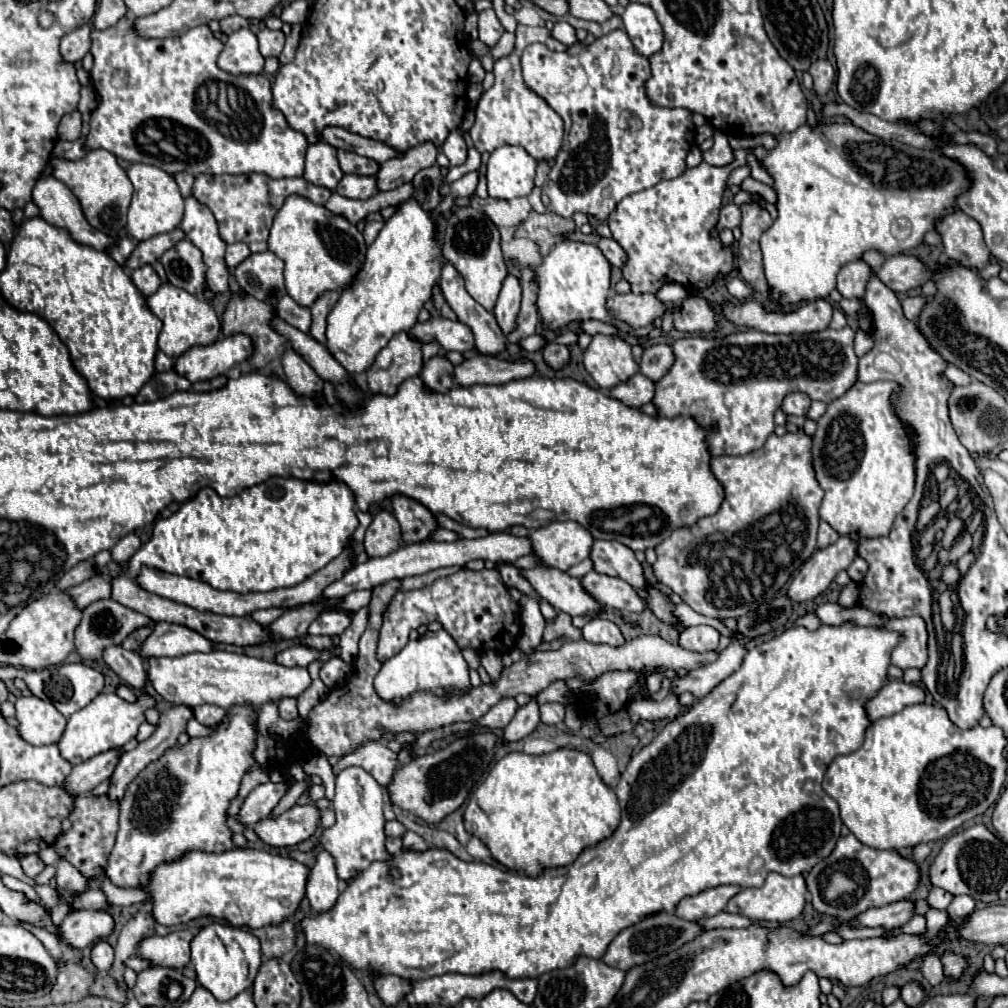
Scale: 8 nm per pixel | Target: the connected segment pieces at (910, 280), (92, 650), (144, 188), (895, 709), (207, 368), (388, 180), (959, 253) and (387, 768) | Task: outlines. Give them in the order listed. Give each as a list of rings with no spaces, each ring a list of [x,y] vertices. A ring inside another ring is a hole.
[[[894,255],[894,257],[888,257],[880,267],[878,279],[894,293],[906,293],[924,283],[926,271],[916,257]]]
[[[112,599],[94,601],[94,603],[90,603],[90,605],[82,611],[82,621],[80,621],[80,625],[76,627],[76,631],[74,631],[74,637],[76,637],[76,641],[74,641],[74,643],[76,643],[76,653],[78,653],[84,661],[98,661],[98,659],[102,659],[106,647],[122,645],[124,639],[126,639],[130,633],[134,633],[136,629],[140,629],[140,627],[154,627],[154,625],[156,625],[156,623],[154,623],[150,617],[146,617],[146,615],[142,615],[142,613],[138,613],[138,611],[132,611],[132,609],[120,605],[120,603],[112,601]]]
[[[132,163],[126,173],[134,185],[134,195],[132,195],[132,203],[128,209],[128,223],[126,223],[128,235],[134,237],[136,241],[144,241],[154,235],[176,229],[184,215],[184,199],[178,191],[174,177],[162,171],[160,167],[146,165],[146,163]]]
[[[888,681],[872,699],[866,701],[866,715],[870,721],[890,717],[900,713],[908,705],[916,705],[924,701],[924,691],[920,687],[908,685],[904,681]]]
[[[234,335],[234,339],[218,339],[212,345],[198,345],[176,359],[174,369],[192,383],[226,375],[236,363],[250,359],[250,339]]]
[[[422,143],[410,151],[404,151],[400,157],[384,161],[376,175],[380,191],[396,189],[406,181],[412,181],[418,171],[436,165],[436,155],[438,147],[434,147],[434,143]]]
[[[954,211],[952,215],[936,219],[934,227],[942,237],[944,253],[950,261],[958,261],[978,271],[988,263],[990,251],[984,243],[978,221],[964,215],[962,211]]]
[[[368,741],[360,745],[354,753],[344,755],[340,763],[334,767],[334,773],[338,773],[340,769],[346,769],[348,765],[364,767],[382,785],[382,789],[388,789],[390,779],[398,769],[398,755],[380,741]]]

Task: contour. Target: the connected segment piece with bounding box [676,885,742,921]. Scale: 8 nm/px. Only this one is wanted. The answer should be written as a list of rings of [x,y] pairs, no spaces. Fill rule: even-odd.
[[[718,885],[718,887],[706,889],[698,895],[682,899],[676,907],[676,915],[682,919],[688,919],[688,921],[700,921],[700,919],[714,917],[726,909],[726,903],[738,891],[742,891],[742,887],[738,887],[738,885]]]

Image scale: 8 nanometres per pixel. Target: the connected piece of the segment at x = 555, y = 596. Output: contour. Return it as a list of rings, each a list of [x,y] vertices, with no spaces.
[[[534,567],[522,573],[524,577],[528,577],[528,581],[538,591],[538,595],[546,599],[552,607],[556,607],[556,611],[562,611],[570,617],[604,611],[604,605],[598,603],[582,587],[580,579],[574,579],[564,571],[550,567]]]

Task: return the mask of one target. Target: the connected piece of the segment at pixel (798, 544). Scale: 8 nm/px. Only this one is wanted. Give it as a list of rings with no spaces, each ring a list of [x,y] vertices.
[[[802,429],[782,437],[770,435],[762,449],[742,457],[720,455],[712,459],[712,473],[722,483],[726,499],[720,511],[712,517],[700,519],[692,529],[676,529],[666,541],[656,547],[656,563],[652,565],[658,583],[678,593],[686,605],[706,617],[740,617],[754,611],[758,605],[770,601],[798,567],[816,551],[818,509],[824,497],[818,487],[812,455],[812,437]]]

